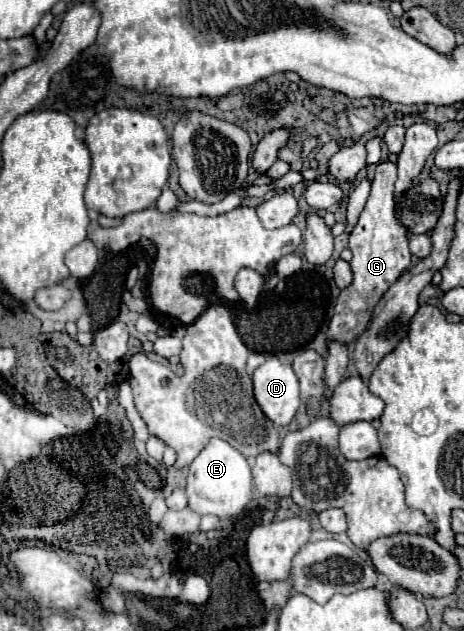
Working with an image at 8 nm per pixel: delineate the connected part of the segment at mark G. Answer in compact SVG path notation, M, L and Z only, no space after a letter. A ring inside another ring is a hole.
M381 161L375 167L375 177L371 181L371 193L365 203L365 209L359 215L357 225L349 235L349 249L353 253L351 269L353 283L345 287L335 305L335 315L327 329L327 341L339 341L349 345L355 341L363 329L367 329L371 321L371 313L379 303L379 297L399 279L399 275L411 265L411 253L407 245L407 233L401 223L395 219L395 201L393 201L393 185L397 179L397 163Z

